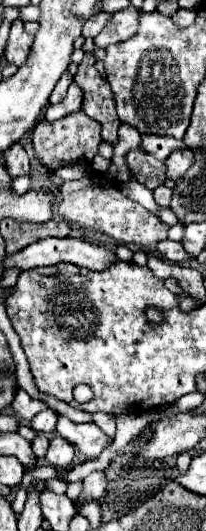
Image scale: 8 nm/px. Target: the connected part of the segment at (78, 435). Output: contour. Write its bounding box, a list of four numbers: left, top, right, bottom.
[57,415,107,459]

